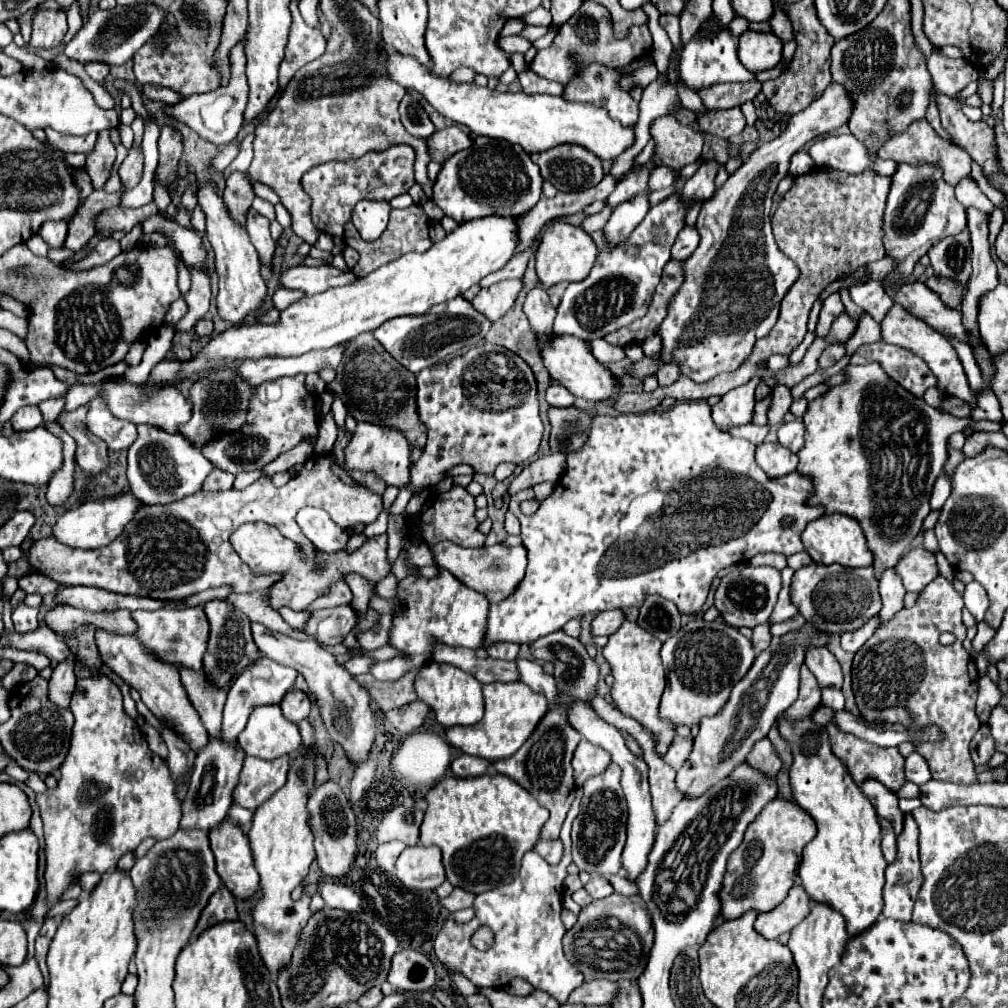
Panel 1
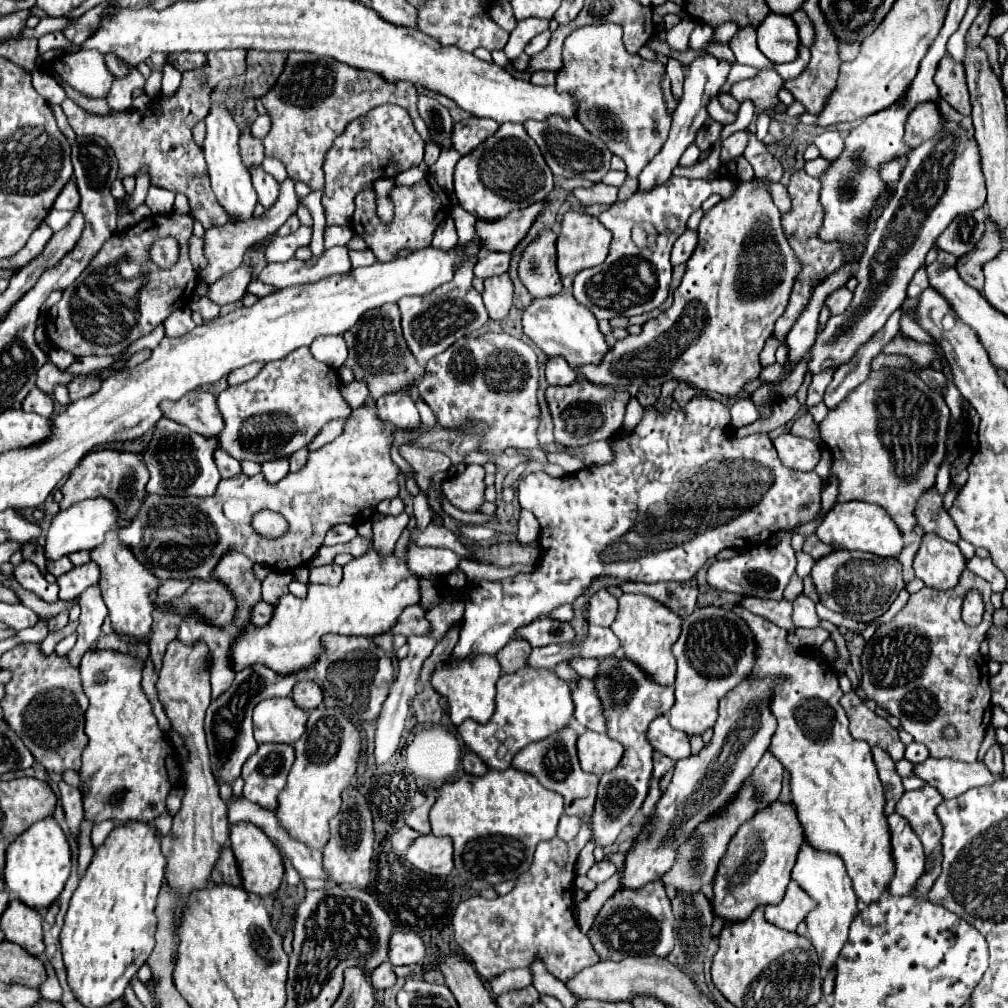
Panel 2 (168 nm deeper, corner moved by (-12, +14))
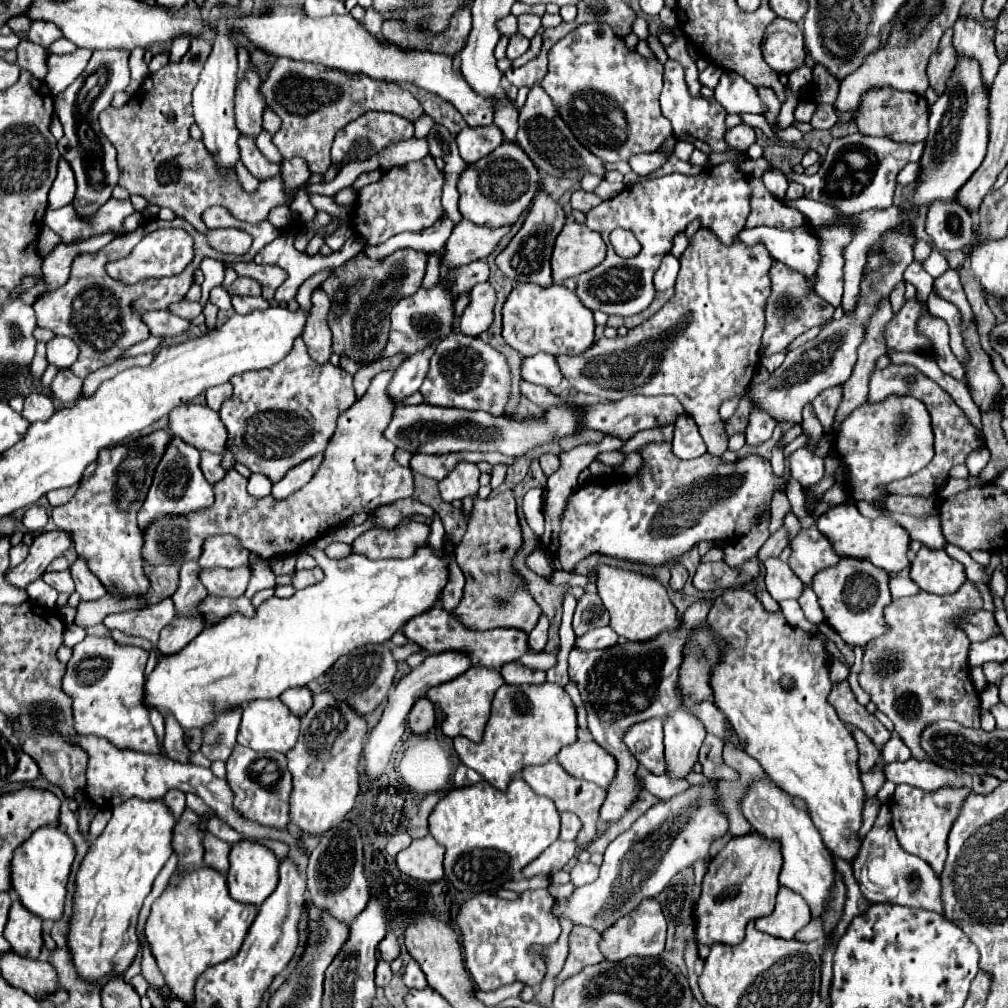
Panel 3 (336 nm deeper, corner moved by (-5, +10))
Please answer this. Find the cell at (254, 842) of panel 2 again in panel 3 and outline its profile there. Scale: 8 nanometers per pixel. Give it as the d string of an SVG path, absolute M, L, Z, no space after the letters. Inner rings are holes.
M240 840L232 844L230 850L230 870L228 870L228 890L230 896L238 902L244 904L254 904L260 906L276 888L278 884L278 860L274 852L260 844L260 842L250 842L250 840Z

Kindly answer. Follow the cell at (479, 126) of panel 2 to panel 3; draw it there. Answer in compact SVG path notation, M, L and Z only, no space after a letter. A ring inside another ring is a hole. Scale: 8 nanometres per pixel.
M494 124L492 126L482 126L482 128L466 126L456 136L460 156L462 156L462 160L466 160L466 164L472 164L474 160L480 160L482 156L490 154L502 142L504 142L502 130Z

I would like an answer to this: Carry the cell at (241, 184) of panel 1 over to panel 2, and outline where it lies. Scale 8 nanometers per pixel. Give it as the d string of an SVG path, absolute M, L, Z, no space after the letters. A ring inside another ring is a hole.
M245 126L243 130L243 136L239 140L239 146L241 146L241 156L249 168L249 164L261 164L265 154L263 154L263 144L259 138L251 136L251 128Z

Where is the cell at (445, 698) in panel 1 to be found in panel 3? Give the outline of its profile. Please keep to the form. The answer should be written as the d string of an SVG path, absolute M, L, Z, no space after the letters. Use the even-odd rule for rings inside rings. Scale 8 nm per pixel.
M472 666L468 668L464 674L460 674L458 678L434 686L428 690L428 700L432 700L432 704L438 704L442 708L442 712L446 714L444 722L442 722L442 732L448 738L454 736L466 736L472 742L480 742L482 734L484 734L484 726L486 720L490 716L490 704L492 704L492 696L494 692L504 684L502 676L498 670L494 668L480 668L480 666Z

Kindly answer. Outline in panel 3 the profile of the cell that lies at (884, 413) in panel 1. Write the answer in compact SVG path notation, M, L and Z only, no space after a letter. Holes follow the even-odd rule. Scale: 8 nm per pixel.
M888 396L886 400L882 400L882 404L862 404L860 408L856 408L838 428L836 432L836 442L834 442L834 450L840 458L840 462L844 464L844 468L848 468L848 492L852 496L854 502L868 502L872 504L882 516L890 516L890 510L886 510L884 502L888 498L886 486L894 480L912 476L914 472L922 470L926 464L930 464L932 456L934 456L934 434L932 434L932 424L930 424L930 414L926 410L926 406L916 400L914 396Z

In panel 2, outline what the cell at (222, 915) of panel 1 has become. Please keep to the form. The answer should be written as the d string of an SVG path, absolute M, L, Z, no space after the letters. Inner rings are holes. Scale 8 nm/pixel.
M229 846L223 848L219 860L215 862L213 866L213 872L211 872L211 880L217 882L217 884L233 884L233 886L241 886L241 876L239 876L239 868L235 864L235 856L231 852Z

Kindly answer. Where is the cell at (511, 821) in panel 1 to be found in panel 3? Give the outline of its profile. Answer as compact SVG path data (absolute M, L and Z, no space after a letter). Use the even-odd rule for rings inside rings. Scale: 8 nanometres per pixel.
M520 776L508 784L506 792L500 792L486 782L478 782L466 788L452 788L430 814L430 834L446 848L444 872L456 890L494 894L504 882L522 878L522 870L558 838L558 832L560 816L554 802L546 796L538 796Z

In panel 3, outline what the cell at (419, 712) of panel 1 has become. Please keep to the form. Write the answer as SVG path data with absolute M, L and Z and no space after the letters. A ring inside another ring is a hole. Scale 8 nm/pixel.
M420 698L408 714L408 724L414 734L426 734L434 726L434 706L428 698Z

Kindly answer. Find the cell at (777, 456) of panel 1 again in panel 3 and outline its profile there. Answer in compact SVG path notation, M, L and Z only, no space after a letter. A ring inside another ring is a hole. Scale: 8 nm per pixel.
M808 448L796 450L788 458L788 466L790 466L790 476L794 480L798 480L802 486L814 486L824 476L824 462L822 462L822 458L818 458Z

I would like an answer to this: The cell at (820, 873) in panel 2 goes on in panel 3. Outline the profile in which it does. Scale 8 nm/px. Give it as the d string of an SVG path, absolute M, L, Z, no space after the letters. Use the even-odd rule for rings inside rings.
M770 778L756 782L748 790L746 798L742 800L742 812L754 830L758 830L770 840L780 840L784 856L780 884L798 892L808 902L812 918L822 918L836 882L836 866L808 812L794 808L790 796L784 794L778 786L774 786Z

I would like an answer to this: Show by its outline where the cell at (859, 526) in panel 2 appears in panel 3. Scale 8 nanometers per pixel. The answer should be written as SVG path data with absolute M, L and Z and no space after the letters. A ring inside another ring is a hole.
M840 504L840 506L828 508L816 520L816 526L820 528L822 534L828 536L830 544L834 544L834 552L838 552L838 556L870 560L874 566L878 566L890 574L898 574L900 570L908 568L906 552L910 546L910 536L892 518L870 520L870 518L864 518L854 504Z

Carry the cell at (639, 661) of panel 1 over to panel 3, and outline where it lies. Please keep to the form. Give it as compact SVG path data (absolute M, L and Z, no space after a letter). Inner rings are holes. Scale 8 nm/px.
M600 566L596 586L598 586L598 596L602 598L606 610L610 612L610 628L614 628L618 636L630 642L654 640L654 636L660 636L662 632L674 632L682 622L674 604L666 594L666 588L654 578Z

